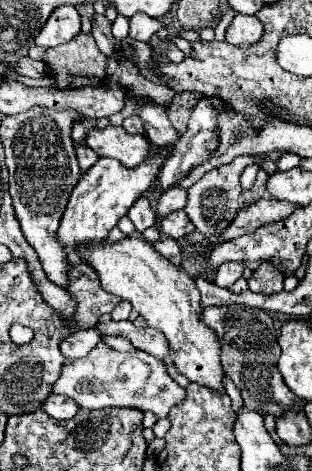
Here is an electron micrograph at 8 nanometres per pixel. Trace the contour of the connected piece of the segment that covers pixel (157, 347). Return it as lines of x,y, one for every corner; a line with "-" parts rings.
107,322
107,324
97,324
95,326
101,336
123,336
127,338
135,348
145,350
149,354
155,354
157,358
165,358
169,354
167,350
167,340
163,334
147,328
137,328
133,322

